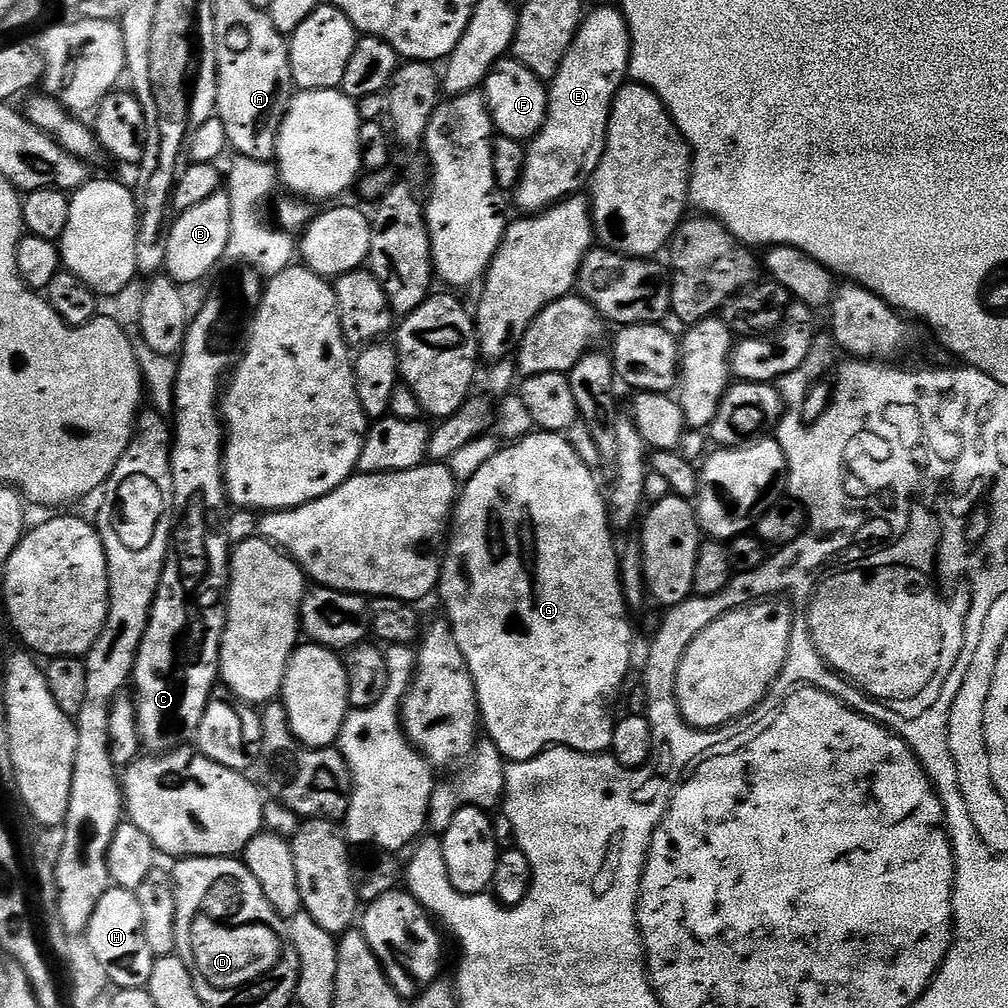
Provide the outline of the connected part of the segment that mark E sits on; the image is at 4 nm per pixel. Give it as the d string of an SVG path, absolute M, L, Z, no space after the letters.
M612 6L612 8L596 8L587 13L581 19L580 29L576 31L574 42L570 46L570 50L566 54L566 58L562 58L562 66L558 66L558 74L550 82L548 88L548 113L546 114L546 122L542 126L542 130L538 135L533 136L530 143L527 145L524 154L524 169L520 172L520 180L517 182L514 189L516 195L516 204L521 208L521 213L533 214L544 211L560 200L565 200L573 194L579 193L580 187L585 187L586 182L591 181L592 175L596 173L598 162L604 153L606 146L606 138L608 137L608 115L612 113L612 99L616 97L616 92L624 87L626 77L628 76L628 63L630 62L630 54L632 53L632 39L628 33L628 23L624 21L624 14L619 7Z

